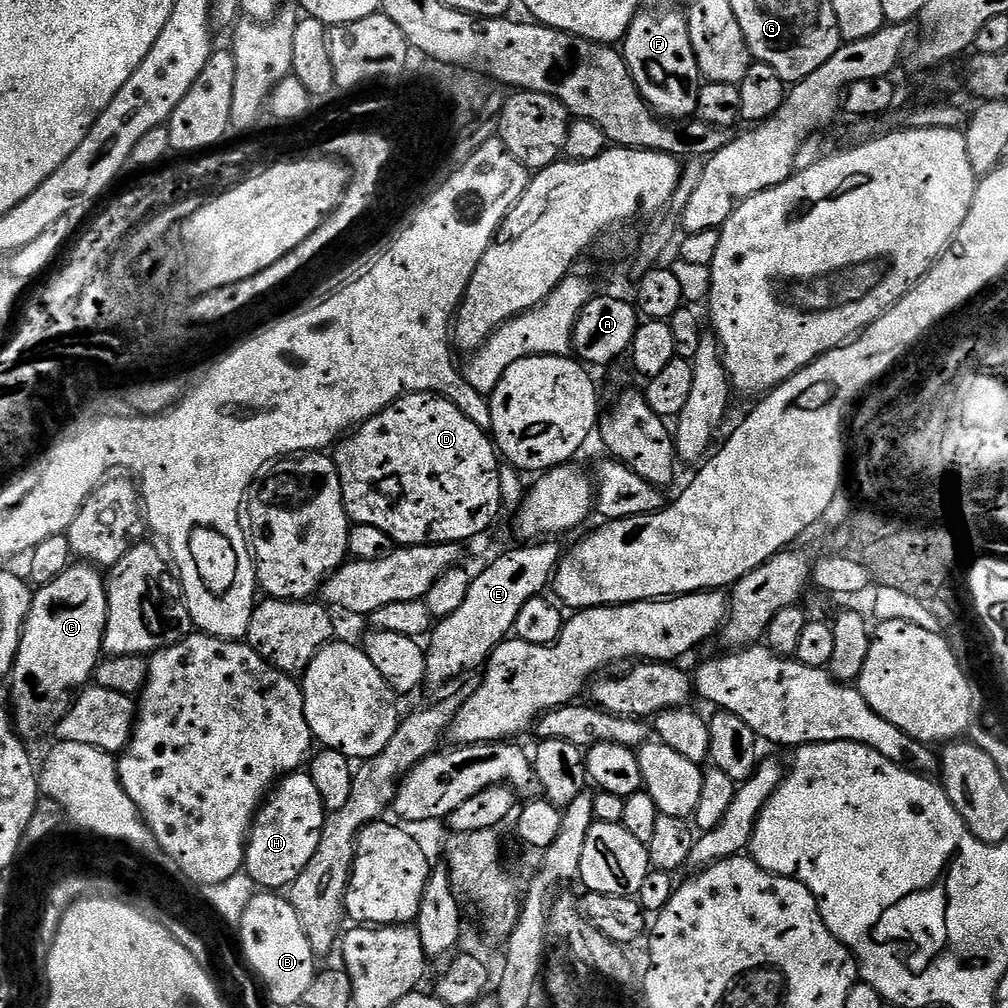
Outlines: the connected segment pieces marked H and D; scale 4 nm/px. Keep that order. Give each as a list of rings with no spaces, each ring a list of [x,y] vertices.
[[[297,770],[273,787],[260,805],[260,811],[252,822],[252,831],[248,834],[248,843],[244,845],[243,871],[248,872],[257,889],[287,889],[294,878],[306,870],[306,862],[310,862],[314,850],[318,850],[325,815],[322,794],[318,794],[318,786],[314,786],[307,771]]]
[[[409,392],[408,395],[400,397],[391,408],[383,408],[376,416],[365,420],[351,434],[345,435],[335,445],[334,459],[336,468],[340,471],[340,485],[342,486],[342,498],[344,508],[348,511],[349,521],[358,524],[369,524],[378,526],[397,545],[411,546],[414,544],[460,544],[464,540],[472,540],[480,536],[496,520],[496,515],[502,509],[500,498],[500,470],[502,467],[501,457],[498,449],[489,433],[483,428],[474,426],[454,402],[450,402],[444,396],[437,396],[434,392]]]

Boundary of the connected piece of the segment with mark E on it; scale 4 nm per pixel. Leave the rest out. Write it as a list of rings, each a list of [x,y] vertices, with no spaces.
[[[528,542],[524,548],[504,552],[489,568],[472,576],[472,585],[462,606],[443,617],[433,627],[426,644],[426,680],[430,685],[444,684],[463,672],[483,669],[492,651],[509,639],[516,627],[518,610],[537,599],[544,587],[553,583],[560,564],[562,548],[556,542]]]

